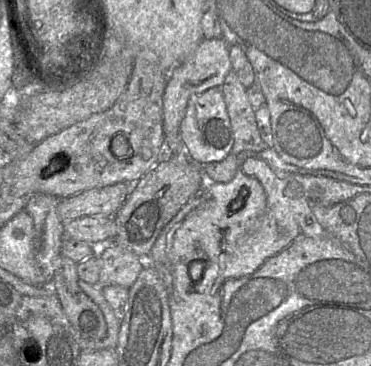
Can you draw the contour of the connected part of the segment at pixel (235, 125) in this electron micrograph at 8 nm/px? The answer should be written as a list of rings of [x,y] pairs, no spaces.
[[[232,71],[221,86],[234,136],[231,154],[235,157],[240,152],[262,151],[266,147],[246,89]]]

